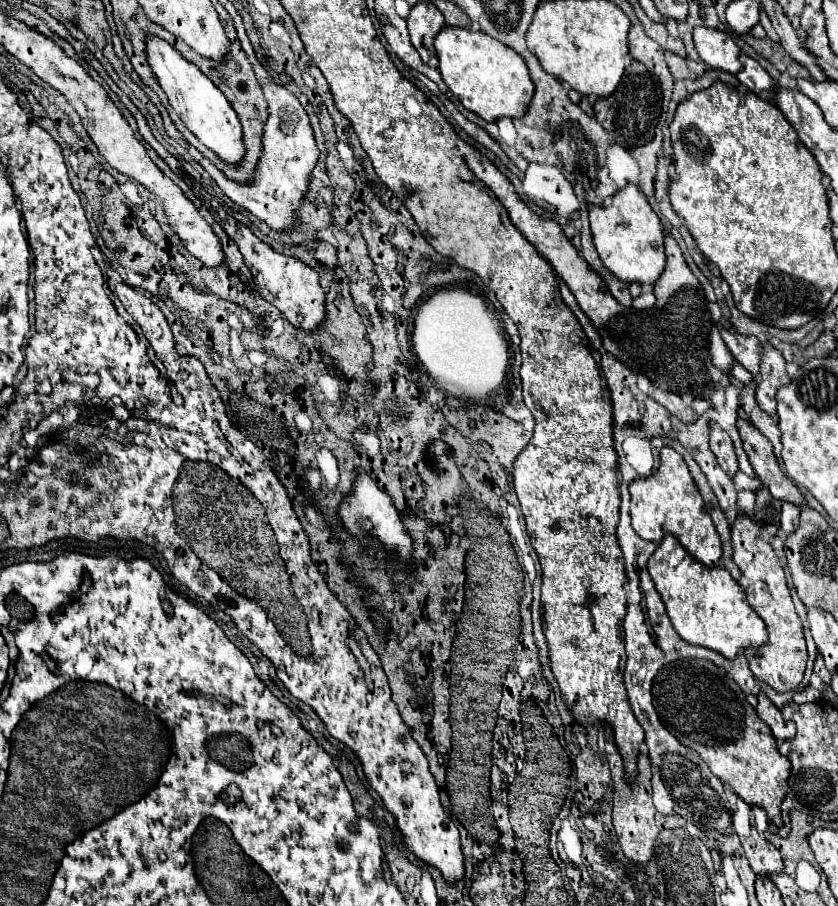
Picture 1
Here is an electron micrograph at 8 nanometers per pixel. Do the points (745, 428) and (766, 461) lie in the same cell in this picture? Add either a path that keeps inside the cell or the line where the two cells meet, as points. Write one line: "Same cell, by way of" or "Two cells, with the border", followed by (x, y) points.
Same cell, by way of (759, 445)

